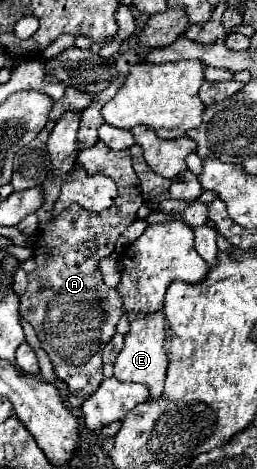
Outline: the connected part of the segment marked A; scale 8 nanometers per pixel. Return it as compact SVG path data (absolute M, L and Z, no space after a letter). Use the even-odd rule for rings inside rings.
M97 141L93 147L79 151L75 165L83 167L87 175L102 173L111 177L117 183L119 197L101 213L71 205L57 215L53 207L69 173L53 175L43 183L43 205L37 211L39 227L31 243L36 267L29 273L29 285L20 299L20 314L32 325L38 339L45 341L45 351L51 357L55 375L71 389L69 403L81 407L103 381L101 351L115 335L115 325L123 315L121 295L103 283L99 261L113 253L117 237L137 219L143 197L139 179L131 167L129 149L111 151L103 141Z

